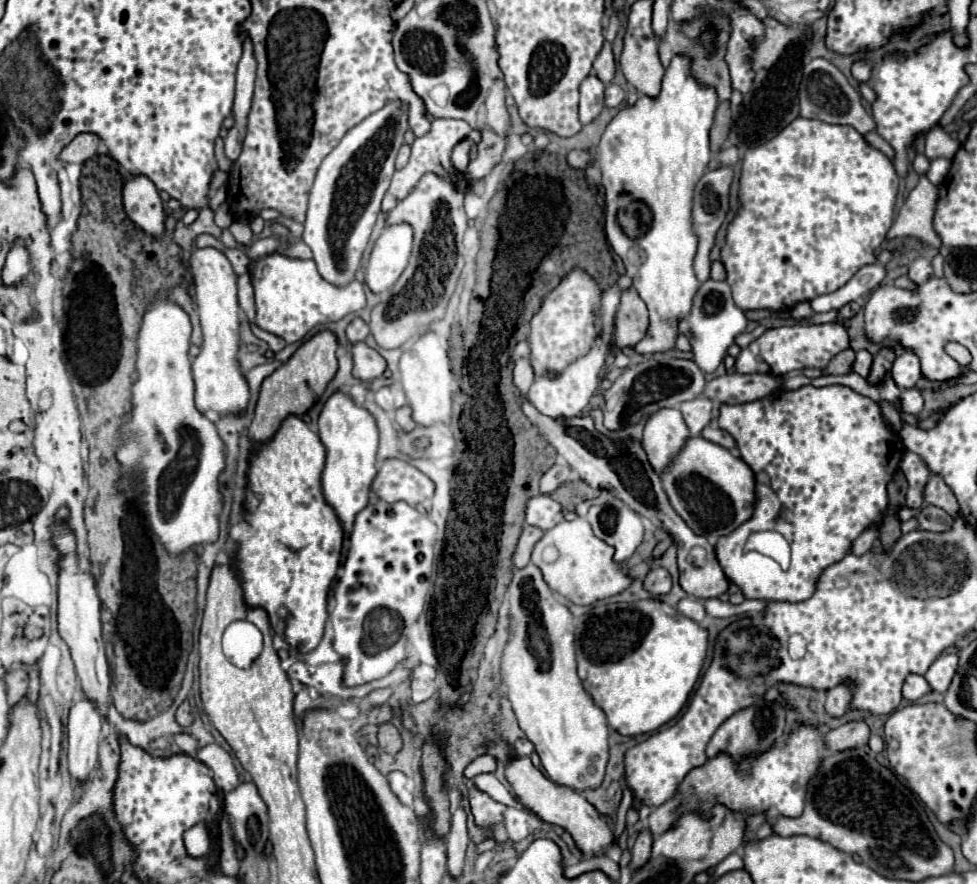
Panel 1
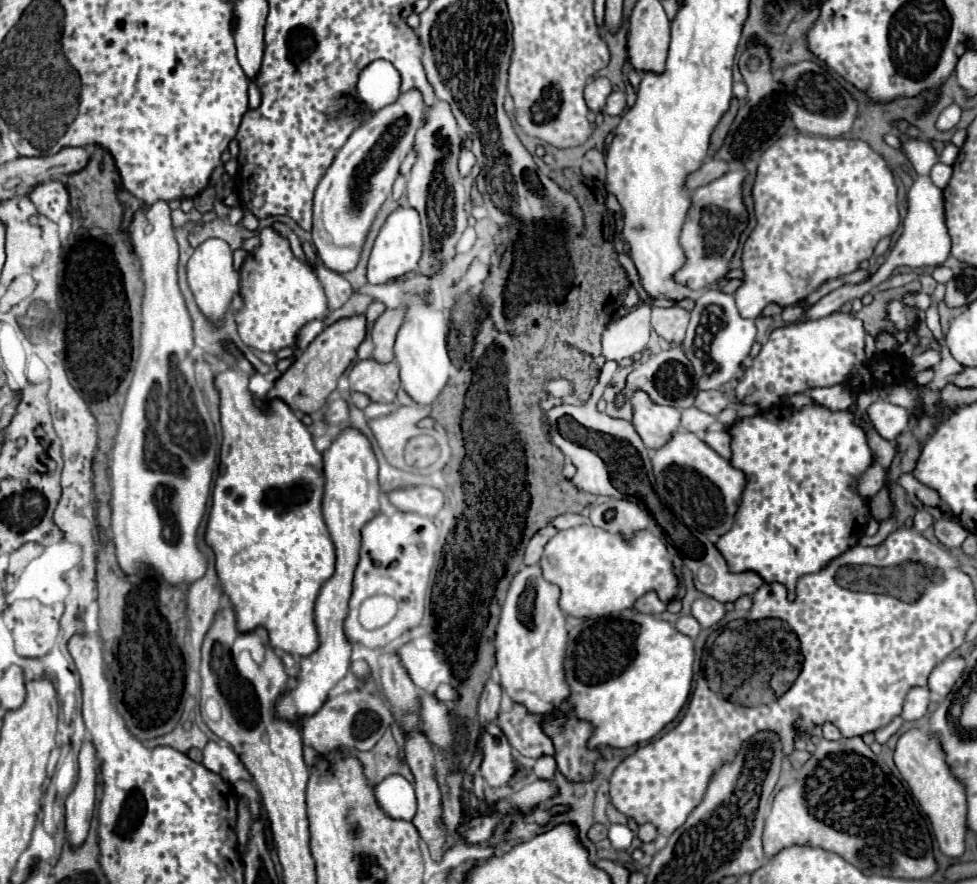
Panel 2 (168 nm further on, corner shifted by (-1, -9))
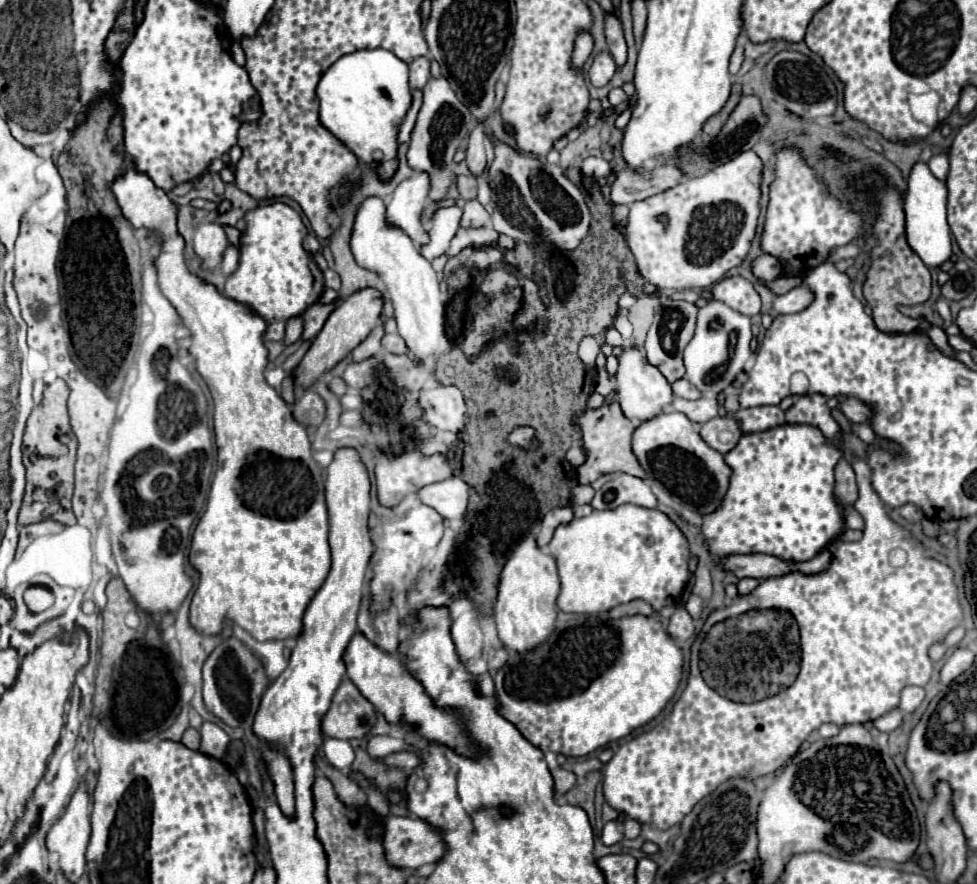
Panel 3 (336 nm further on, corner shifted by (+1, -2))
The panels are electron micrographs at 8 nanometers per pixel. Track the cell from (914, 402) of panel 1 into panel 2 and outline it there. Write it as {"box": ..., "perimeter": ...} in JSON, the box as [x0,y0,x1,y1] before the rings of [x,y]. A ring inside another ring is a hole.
{"box":[866,400,910,442],"perimeter":[[[876,400],[868,410],[866,410],[872,426],[876,428],[876,432],[888,440],[894,442],[896,436],[908,428],[910,424],[910,410],[896,406],[888,400]]]}

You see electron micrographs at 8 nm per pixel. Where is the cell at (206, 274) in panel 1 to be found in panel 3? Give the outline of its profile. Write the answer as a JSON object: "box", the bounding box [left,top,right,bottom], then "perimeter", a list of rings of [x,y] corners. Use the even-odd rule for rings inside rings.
{"box":[194,223,228,269],"perimeter":[[[200,223],[194,231],[194,251],[204,259],[204,267],[218,269],[228,247],[224,227],[218,223]]]}

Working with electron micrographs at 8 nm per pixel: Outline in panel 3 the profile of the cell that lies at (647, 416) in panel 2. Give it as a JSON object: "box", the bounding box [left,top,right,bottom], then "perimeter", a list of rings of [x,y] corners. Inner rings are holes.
{"box":[616,343,672,421],"perimeter":[[[630,343],[624,345],[622,353],[618,355],[618,373],[616,373],[616,387],[618,387],[618,403],[628,419],[646,421],[662,411],[666,411],[672,403],[672,389],[666,383],[666,377],[650,363],[646,363],[646,353]]]}

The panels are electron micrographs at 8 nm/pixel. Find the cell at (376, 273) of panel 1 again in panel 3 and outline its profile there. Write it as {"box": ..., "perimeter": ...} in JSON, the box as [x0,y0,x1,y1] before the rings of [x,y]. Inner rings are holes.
{"box":[386,171,430,245],"perimeter":[[[418,171],[410,179],[398,183],[392,201],[386,207],[388,223],[402,227],[420,245],[428,241],[428,233],[422,225],[422,211],[428,193],[430,193],[430,175],[426,175],[426,171]]]}

